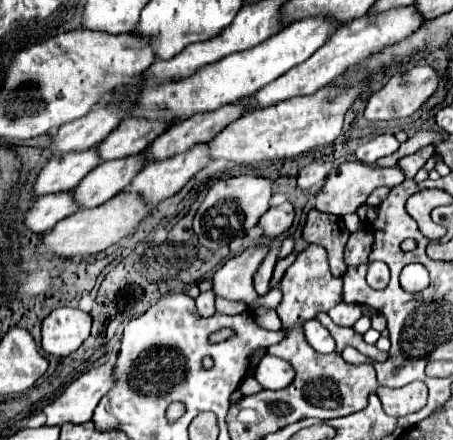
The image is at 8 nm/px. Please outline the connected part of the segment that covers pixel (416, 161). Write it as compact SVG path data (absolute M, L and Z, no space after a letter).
M425 146L425 148L421 148L419 152L415 152L415 154L407 156L407 158L401 158L401 160L397 162L397 166L403 170L405 178L413 178L413 176L419 172L419 168L421 168L433 154L435 154L435 148L433 148L433 146Z

